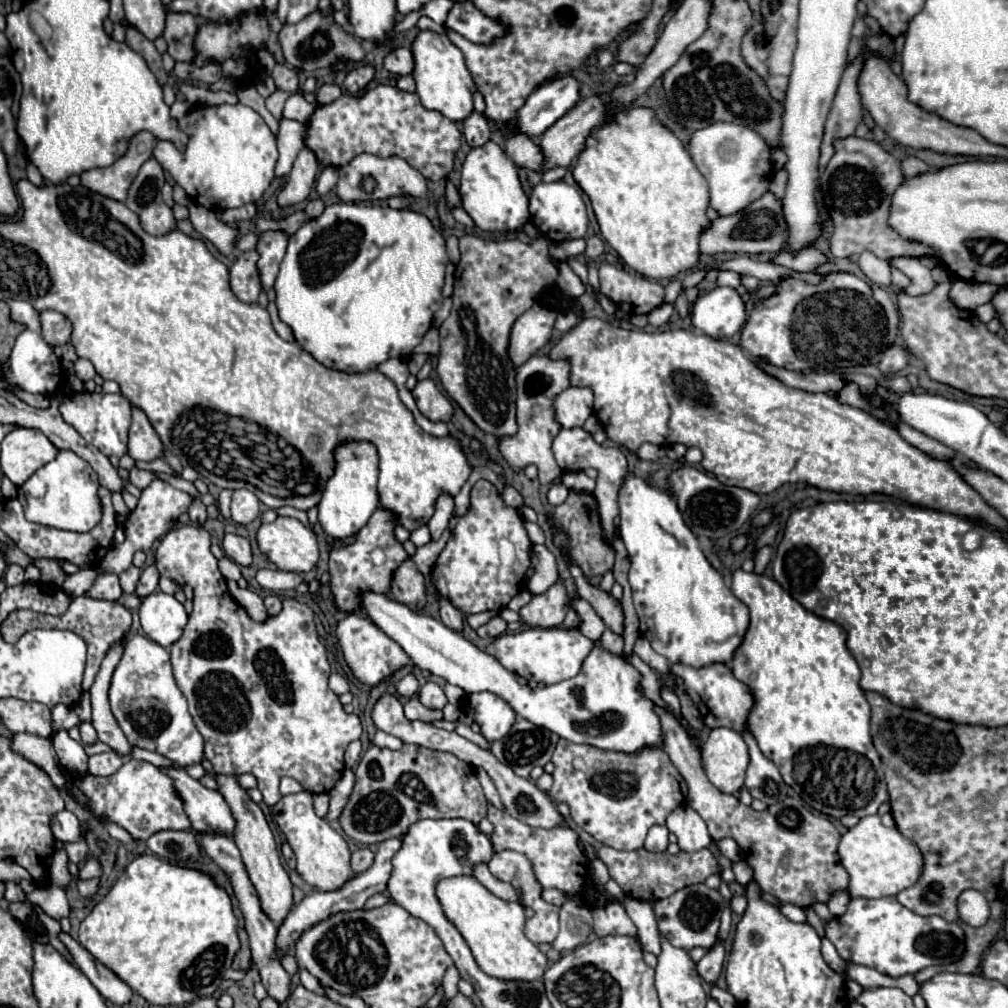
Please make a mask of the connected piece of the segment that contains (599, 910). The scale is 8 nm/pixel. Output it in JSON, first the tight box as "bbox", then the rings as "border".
{"bbox":[590,901,636,937],"border":[[[610,901],[610,905],[590,907],[594,919],[594,933],[598,937],[606,935],[636,935],[636,927],[632,919],[626,915],[626,909],[618,901]]]}

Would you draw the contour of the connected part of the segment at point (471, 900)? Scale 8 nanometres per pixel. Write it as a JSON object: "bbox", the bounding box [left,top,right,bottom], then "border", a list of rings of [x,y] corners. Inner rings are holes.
{"bbox":[436,877,546,979],"border":[[[448,877],[436,885],[436,899],[444,917],[460,931],[480,969],[498,979],[540,979],[546,955],[524,937],[524,909],[490,893],[476,877]]]}

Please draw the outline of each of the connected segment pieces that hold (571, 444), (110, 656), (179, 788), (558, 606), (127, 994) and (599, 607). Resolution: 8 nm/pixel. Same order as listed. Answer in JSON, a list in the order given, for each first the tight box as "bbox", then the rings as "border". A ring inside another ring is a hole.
[{"bbox":[554,427,628,543],"border":[[[574,427],[574,429],[560,429],[558,437],[554,439],[554,457],[556,463],[562,471],[584,471],[586,467],[594,467],[598,471],[598,479],[596,479],[596,489],[594,489],[594,497],[598,501],[598,513],[600,513],[600,523],[602,523],[602,533],[604,533],[604,541],[612,543],[614,539],[614,517],[620,513],[618,509],[618,491],[624,483],[624,477],[628,475],[628,465],[626,465],[626,457],[622,453],[622,449],[618,447],[604,447],[598,445],[592,435],[588,431],[584,431],[582,427]]]},{"bbox":[90,641,130,757],"border":[[[122,641],[114,643],[108,649],[108,653],[100,665],[100,671],[96,675],[96,681],[90,687],[90,701],[92,701],[92,725],[98,731],[98,739],[102,743],[110,745],[118,755],[128,757],[130,755],[130,743],[126,741],[124,731],[120,729],[116,717],[112,715],[110,701],[108,701],[110,679],[112,679],[112,673],[116,669],[118,661],[122,659],[122,651],[124,651]]]},{"bbox":[160,767,234,831],"border":[[[160,767],[174,783],[178,797],[184,803],[184,811],[194,831],[234,831],[234,817],[230,815],[228,803],[214,789],[206,789],[200,781],[192,779],[184,769]]]},{"bbox":[518,579,568,627],"border":[[[558,579],[546,593],[534,595],[528,605],[524,605],[518,613],[520,619],[530,627],[560,627],[566,617],[568,593],[564,581]]]},{"bbox":[60,933,132,1005],"border":[[[60,933],[62,943],[68,947],[68,951],[74,957],[74,963],[80,967],[80,971],[90,979],[90,983],[98,989],[98,993],[114,1003],[114,1005],[126,1005],[132,999],[132,989],[118,979],[118,975],[114,975],[110,969],[102,967],[102,963],[98,963],[76,939],[72,939],[68,933]]]},{"bbox":[570,565,624,635],"border":[[[570,565],[570,573],[578,585],[578,593],[582,599],[586,599],[594,611],[602,617],[602,621],[606,623],[606,627],[618,635],[622,635],[624,631],[624,613],[622,613],[622,605],[620,601],[616,601],[610,593],[598,589],[598,587],[592,587],[586,577],[582,575],[580,567],[576,565]]]}]

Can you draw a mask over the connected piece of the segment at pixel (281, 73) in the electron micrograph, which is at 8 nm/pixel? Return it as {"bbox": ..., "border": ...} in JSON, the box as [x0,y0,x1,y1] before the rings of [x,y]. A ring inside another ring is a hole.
{"bbox":[272,63,298,93],"border":[[[276,63],[276,75],[272,75],[278,89],[286,93],[294,93],[298,89],[298,75],[296,71],[288,69],[284,63]]]}

